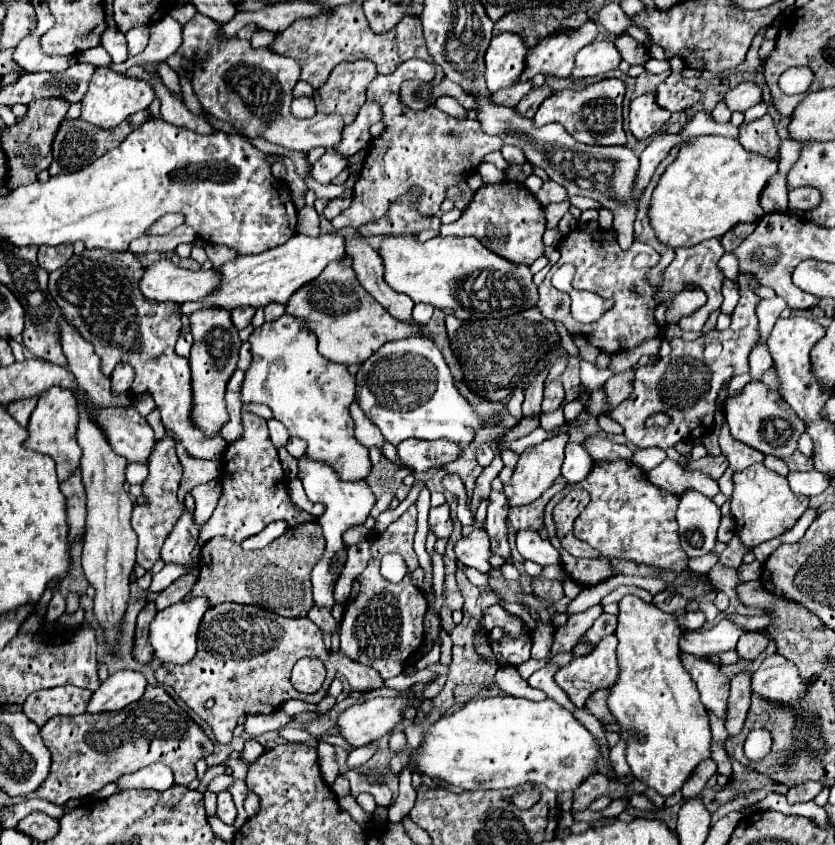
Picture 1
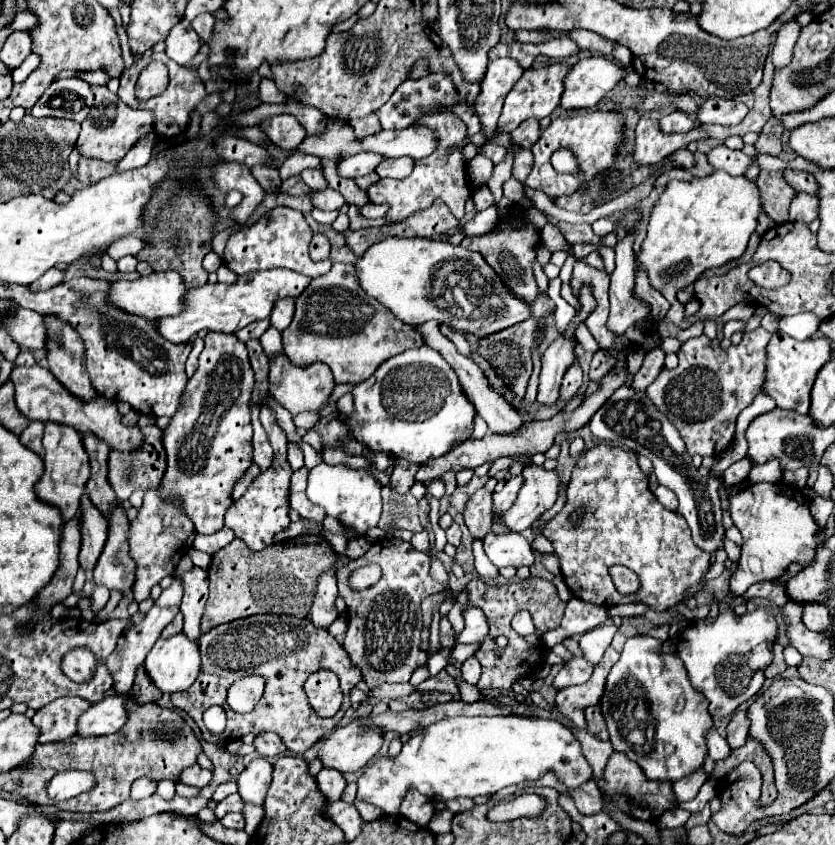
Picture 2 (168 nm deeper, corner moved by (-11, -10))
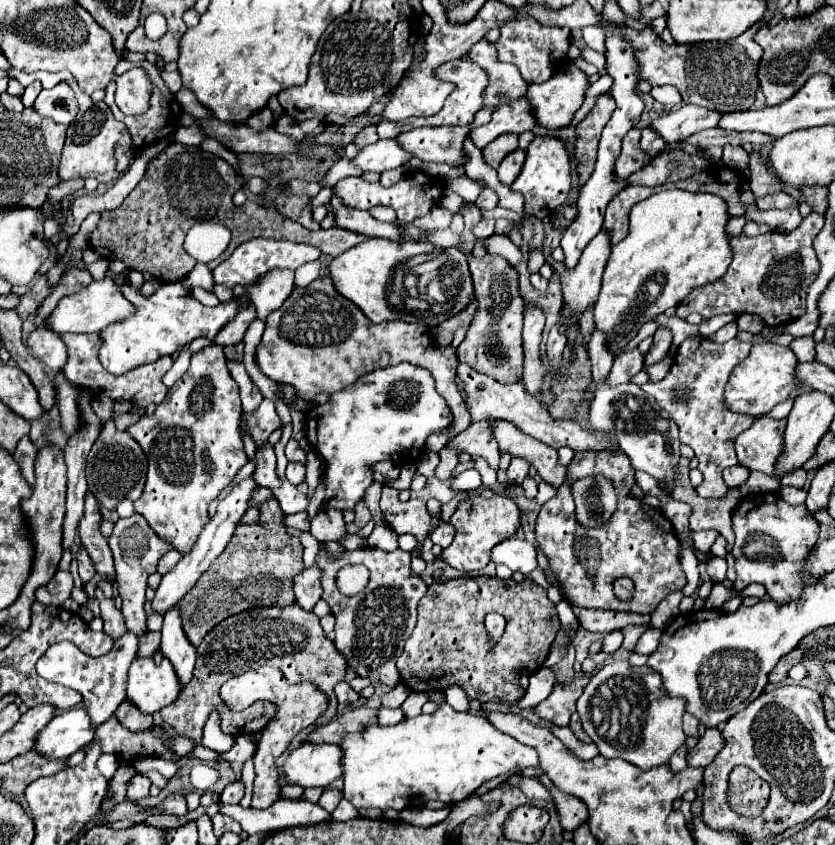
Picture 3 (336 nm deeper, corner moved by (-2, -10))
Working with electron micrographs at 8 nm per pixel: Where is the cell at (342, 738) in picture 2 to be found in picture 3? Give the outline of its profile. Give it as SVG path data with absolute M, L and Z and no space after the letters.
M301 745L291 751L283 763L283 781L299 785L303 789L321 787L325 789L341 777L341 749L339 745Z

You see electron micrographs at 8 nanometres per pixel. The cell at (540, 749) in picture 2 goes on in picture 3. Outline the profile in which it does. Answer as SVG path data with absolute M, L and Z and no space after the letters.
M431 691L429 699L441 701L439 711L433 715L403 719L391 727L375 723L341 739L341 751L351 751L343 761L343 797L355 809L377 807L381 811L403 811L411 805L425 805L431 799L455 805L493 777L511 769L539 767L533 747L521 745L501 733L481 715L455 711L445 703L444 692Z

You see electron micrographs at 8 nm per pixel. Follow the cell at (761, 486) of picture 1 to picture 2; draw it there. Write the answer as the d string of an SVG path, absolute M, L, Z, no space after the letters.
M754 483L730 497L732 521L744 537L742 557L730 577L732 595L744 595L752 583L774 581L792 561L810 565L816 555L818 525L810 513L810 501L784 483Z

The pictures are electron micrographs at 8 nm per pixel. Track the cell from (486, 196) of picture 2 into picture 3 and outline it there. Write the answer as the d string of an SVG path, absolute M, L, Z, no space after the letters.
M485 187L485 189L481 191L481 195L477 197L477 203L475 203L475 205L483 211L483 209L495 209L495 207L497 207L497 203L499 203L497 193L495 193L493 189Z

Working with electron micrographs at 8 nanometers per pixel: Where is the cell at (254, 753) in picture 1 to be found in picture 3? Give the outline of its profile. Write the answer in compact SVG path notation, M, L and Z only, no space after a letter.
M241 781L229 783L225 787L225 791L221 793L221 803L239 803L241 799L243 799L243 783Z

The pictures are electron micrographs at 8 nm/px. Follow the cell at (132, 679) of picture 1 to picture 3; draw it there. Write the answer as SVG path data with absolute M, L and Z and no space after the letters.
M73 707L53 717L35 737L33 751L47 759L65 759L93 741L93 727L83 707Z

